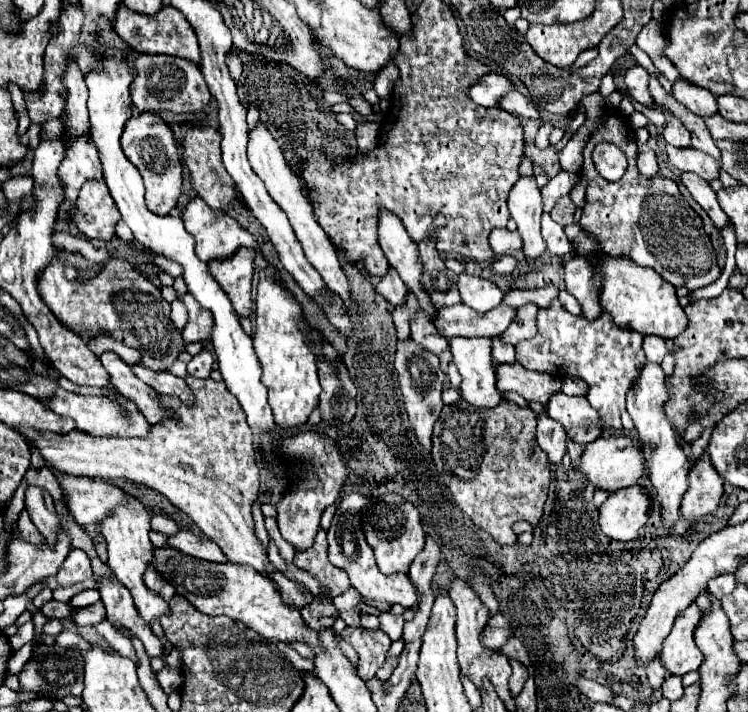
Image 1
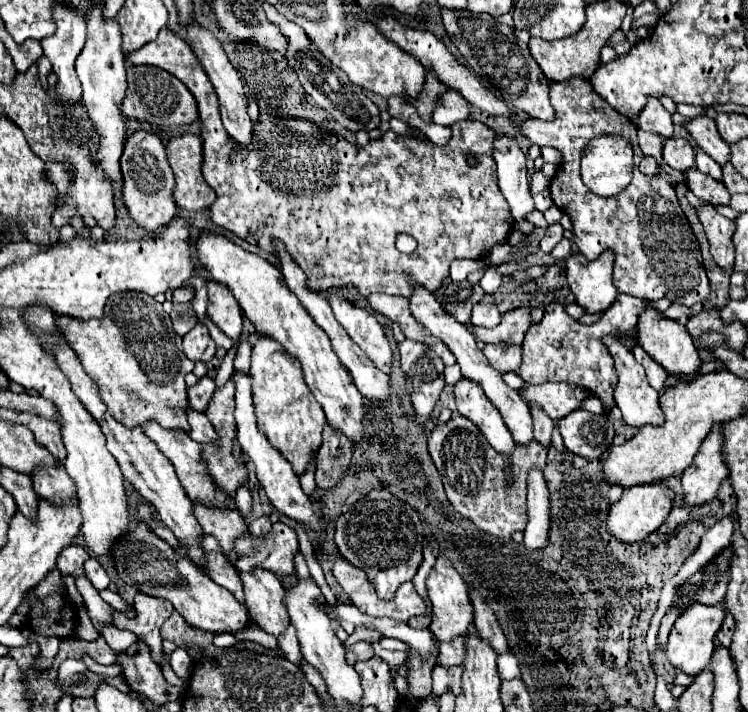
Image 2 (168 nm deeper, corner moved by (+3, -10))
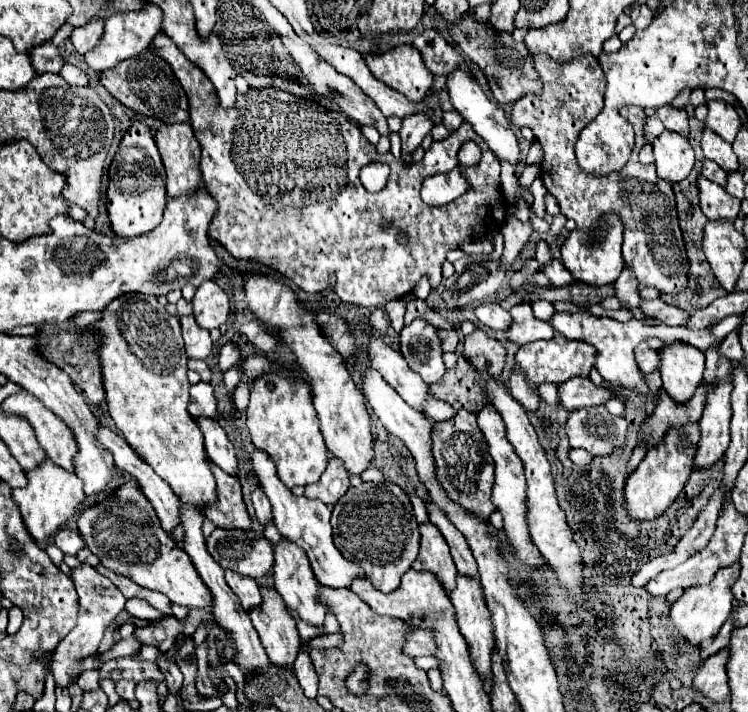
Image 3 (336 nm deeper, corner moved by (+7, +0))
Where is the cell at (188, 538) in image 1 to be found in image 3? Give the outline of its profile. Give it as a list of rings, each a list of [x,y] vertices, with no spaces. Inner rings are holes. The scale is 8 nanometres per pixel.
[[[226,572],[226,582],[232,588],[232,592],[240,598],[242,608],[246,612],[250,612],[252,608],[256,608],[256,606],[262,604],[260,586],[256,584],[256,580],[244,578],[244,576],[236,576],[236,572]]]

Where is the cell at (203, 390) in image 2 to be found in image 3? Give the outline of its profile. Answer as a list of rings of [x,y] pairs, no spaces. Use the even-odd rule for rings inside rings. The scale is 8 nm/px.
[[[198,382],[190,386],[190,402],[188,402],[188,414],[198,420],[198,418],[214,418],[218,420],[218,408],[216,408],[216,398],[214,390],[208,382]]]

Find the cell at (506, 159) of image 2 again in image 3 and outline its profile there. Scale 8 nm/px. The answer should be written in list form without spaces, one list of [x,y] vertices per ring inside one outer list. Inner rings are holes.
[[[456,68],[454,72],[450,72],[450,74],[446,76],[446,88],[448,88],[448,96],[450,96],[450,102],[452,102],[454,110],[456,110],[458,114],[462,114],[462,118],[464,118],[468,124],[472,124],[474,132],[488,144],[488,148],[490,148],[498,158],[504,158],[504,160],[508,160],[510,164],[516,166],[518,160],[520,160],[520,148],[518,148],[518,140],[516,140],[516,136],[514,136],[514,132],[512,132],[512,128],[510,128],[510,122],[508,122],[506,114],[504,114],[504,110],[502,110],[496,102],[492,102],[492,100],[488,100],[488,98],[484,96],[482,88],[480,88],[480,86],[476,84],[476,80],[468,74],[468,70]]]

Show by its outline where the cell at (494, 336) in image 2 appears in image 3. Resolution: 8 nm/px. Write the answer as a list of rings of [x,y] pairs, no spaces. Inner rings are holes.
[[[516,304],[510,310],[514,322],[510,326],[510,330],[506,330],[506,336],[510,342],[514,344],[528,344],[528,342],[536,342],[536,340],[552,340],[554,330],[548,322],[542,322],[538,318],[534,318],[532,308],[528,304]]]

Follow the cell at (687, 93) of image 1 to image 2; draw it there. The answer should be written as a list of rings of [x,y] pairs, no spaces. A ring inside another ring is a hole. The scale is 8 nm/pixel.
[[[706,114],[694,116],[694,118],[688,118],[688,122],[684,126],[690,132],[690,136],[696,140],[696,144],[708,156],[712,156],[718,164],[726,164],[728,162],[730,148],[728,148],[728,142],[724,142],[724,138],[720,138],[714,118],[710,118]]]

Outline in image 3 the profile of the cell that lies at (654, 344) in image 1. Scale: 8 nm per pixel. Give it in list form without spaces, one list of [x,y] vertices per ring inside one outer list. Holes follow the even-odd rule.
[[[642,342],[636,348],[636,362],[638,362],[638,368],[642,370],[642,374],[648,376],[650,372],[654,372],[660,366],[660,356],[646,342]]]

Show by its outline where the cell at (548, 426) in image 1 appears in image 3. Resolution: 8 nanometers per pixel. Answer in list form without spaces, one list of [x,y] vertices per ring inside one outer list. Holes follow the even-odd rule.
[[[512,370],[510,374],[510,380],[508,380],[508,386],[510,386],[510,394],[526,408],[526,410],[536,410],[540,406],[540,398],[538,394],[534,392],[534,388],[528,384],[526,376],[522,370]]]

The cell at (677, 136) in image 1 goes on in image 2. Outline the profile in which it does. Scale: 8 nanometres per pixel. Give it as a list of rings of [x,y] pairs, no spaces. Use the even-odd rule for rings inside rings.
[[[668,138],[662,148],[662,158],[670,168],[682,172],[694,166],[694,150],[686,138]]]

